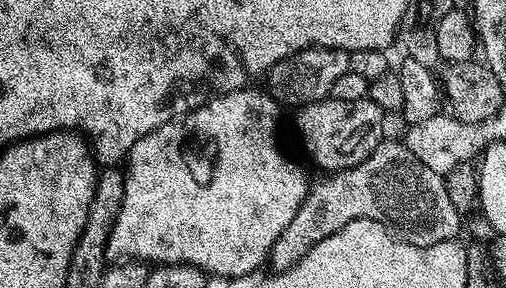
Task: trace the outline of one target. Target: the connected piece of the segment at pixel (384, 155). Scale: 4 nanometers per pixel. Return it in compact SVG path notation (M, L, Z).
M399 139L381 140L370 158L353 168L325 175L323 179L321 184L313 183L309 187L307 198L298 206L298 214L294 214L290 226L274 242L270 264L276 272L292 268L309 248L355 220L376 220L409 244L423 248L459 237L462 214L450 202L450 194L446 194L444 176L430 170L430 166L422 166Z

